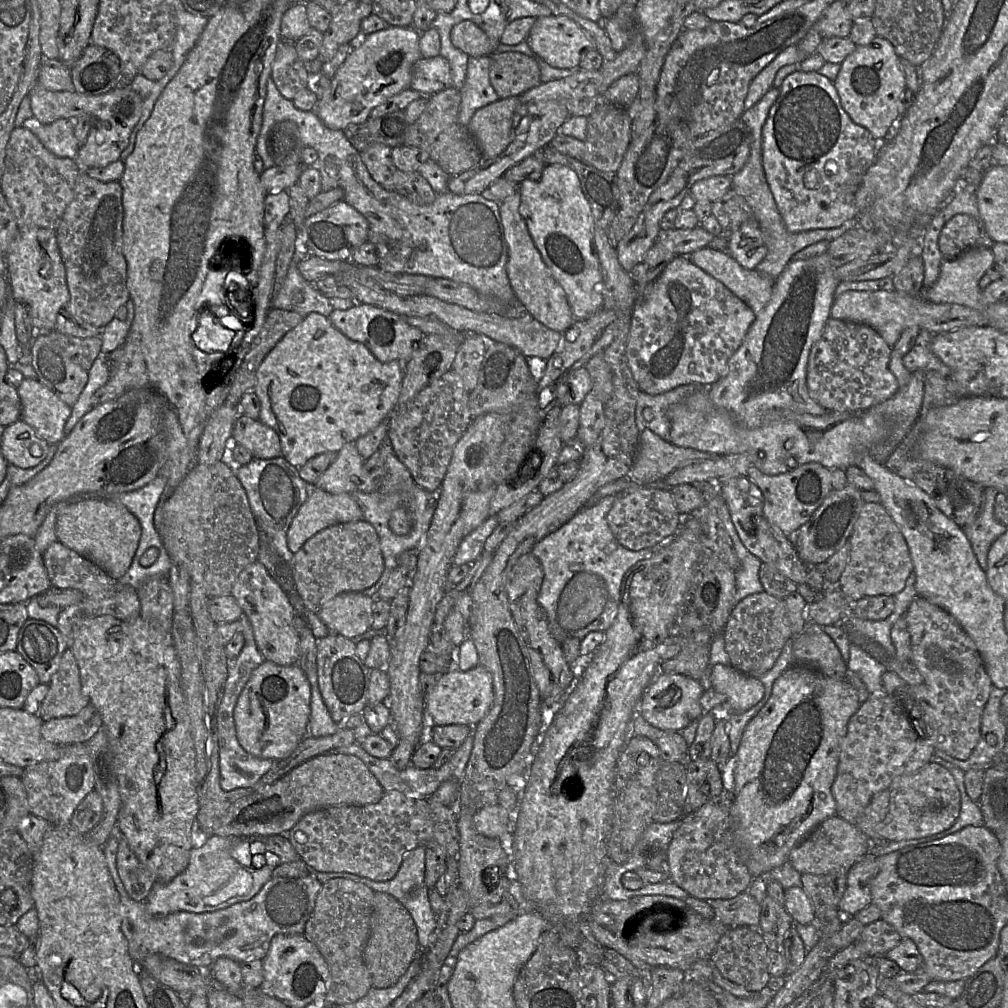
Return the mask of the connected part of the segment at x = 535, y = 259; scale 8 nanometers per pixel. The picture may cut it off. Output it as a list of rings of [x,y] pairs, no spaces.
[[[516,190],[498,204],[504,236],[508,245],[506,270],[515,295],[532,317],[552,330],[563,332],[574,323],[575,317],[568,304],[564,290],[544,263],[530,236],[527,224],[519,213],[520,193]]]

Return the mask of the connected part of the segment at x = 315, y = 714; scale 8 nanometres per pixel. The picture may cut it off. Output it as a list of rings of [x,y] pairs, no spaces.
[[[317,667],[308,670],[308,680],[311,685],[311,714],[307,725],[307,736],[322,737],[337,732],[339,725],[333,721],[322,699],[317,677]]]

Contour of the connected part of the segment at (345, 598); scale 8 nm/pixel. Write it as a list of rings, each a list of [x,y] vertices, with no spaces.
[[[340,593],[317,614],[330,633],[352,639],[371,628],[373,602],[362,593]]]

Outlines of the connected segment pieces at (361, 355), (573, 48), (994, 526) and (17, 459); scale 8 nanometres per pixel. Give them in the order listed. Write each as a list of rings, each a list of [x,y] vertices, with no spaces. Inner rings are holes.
[[[316,312],[310,313],[299,325],[290,330],[276,344],[257,370],[256,384],[253,391],[257,395],[261,405],[258,419],[278,434],[281,442],[282,457],[284,457],[291,465],[301,468],[308,460],[315,456],[325,452],[338,453],[346,443],[355,442],[360,437],[373,431],[382,421],[388,419],[392,410],[394,410],[400,395],[403,380],[403,365],[404,362],[398,360],[381,363],[366,346],[347,338],[336,329],[331,324],[329,318]]]
[[[565,16],[536,18],[525,42],[554,68],[576,70],[586,52],[595,50],[584,31]]]
[[[993,487],[984,488],[984,505],[976,520],[962,527],[981,569],[987,571],[987,555],[993,542],[1007,527],[996,521],[994,503],[998,491]]]
[[[20,419],[5,427],[1,437],[1,452],[8,464],[12,464],[16,467],[28,469],[41,463],[48,454],[50,444],[40,438],[33,427],[27,424],[24,420]],[[33,444],[38,444],[41,449],[41,454],[34,456],[30,452],[30,448]]]

